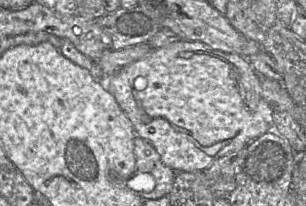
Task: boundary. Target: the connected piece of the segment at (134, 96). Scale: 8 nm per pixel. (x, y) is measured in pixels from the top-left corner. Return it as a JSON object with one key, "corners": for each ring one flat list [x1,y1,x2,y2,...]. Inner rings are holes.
{"corners":[[180,40,123,67,104,83,132,122,137,136,148,141,162,162,180,172,203,172,218,158,243,150,267,131,275,131,273,109,261,96,259,74,248,58,214,50,199,41]]}

